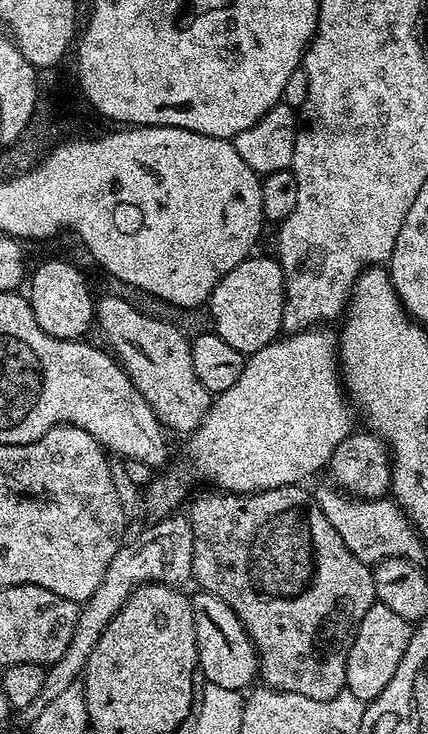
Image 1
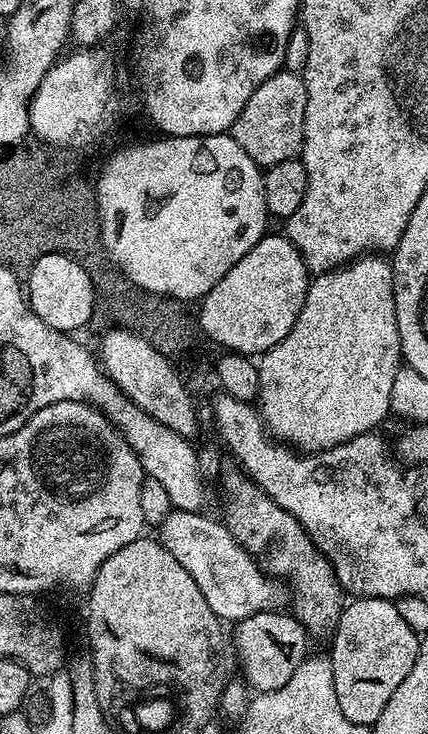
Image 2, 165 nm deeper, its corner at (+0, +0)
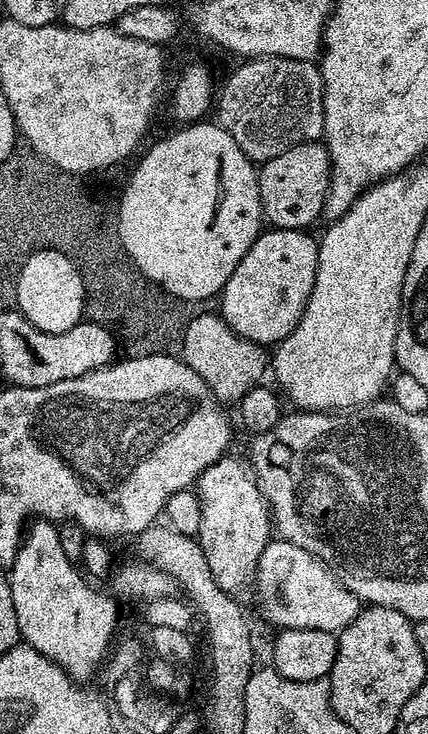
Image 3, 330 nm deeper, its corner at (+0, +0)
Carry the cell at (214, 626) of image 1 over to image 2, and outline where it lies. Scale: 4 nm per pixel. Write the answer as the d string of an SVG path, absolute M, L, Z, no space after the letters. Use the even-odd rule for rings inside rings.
M279 610L256 613L252 617L239 621L235 628L236 656L240 659L240 672L244 675L240 676L243 683L257 693L278 690L278 686L286 686L286 682L290 682L290 677L294 674L294 670L298 670L298 666L302 666L302 662L310 656L310 650L308 650L310 637L307 630L297 622L295 616L287 611Z

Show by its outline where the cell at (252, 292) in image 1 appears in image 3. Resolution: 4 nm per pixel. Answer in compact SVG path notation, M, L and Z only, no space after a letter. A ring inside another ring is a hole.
M272 228L261 231L260 237L252 243L250 250L246 250L246 258L242 258L238 266L234 266L234 274L230 274L218 297L218 315L230 326L230 330L255 344L275 346L291 334L294 326L298 326L314 290L318 266L320 245L317 237L312 237L312 234L311 231L299 228Z

